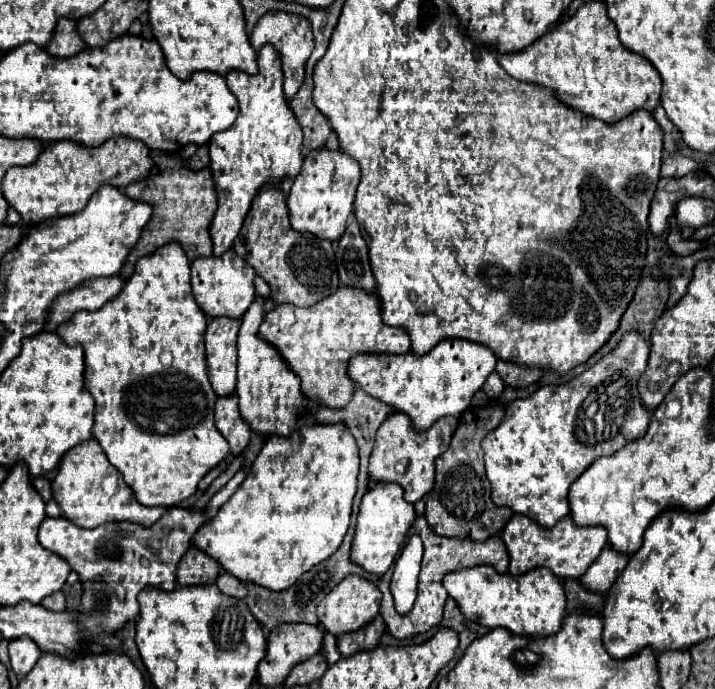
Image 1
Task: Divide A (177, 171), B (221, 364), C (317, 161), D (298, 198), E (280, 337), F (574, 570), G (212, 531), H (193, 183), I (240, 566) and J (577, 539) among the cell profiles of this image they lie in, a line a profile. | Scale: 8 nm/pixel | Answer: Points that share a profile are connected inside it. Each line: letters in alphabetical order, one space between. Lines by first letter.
A H
B
C D
E
F J
G I

